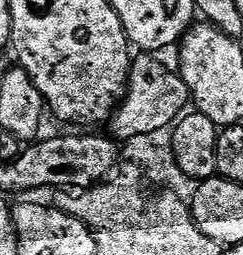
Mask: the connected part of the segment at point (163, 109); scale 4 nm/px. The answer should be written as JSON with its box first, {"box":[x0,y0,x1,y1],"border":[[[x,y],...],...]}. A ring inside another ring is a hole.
{"box":[111,56,191,142],"border":[[[137,56],[132,58],[129,67],[129,84],[125,87],[125,96],[111,118],[112,136],[122,142],[131,140],[133,136],[147,135],[148,132],[172,126],[186,112],[191,101],[189,89],[183,83],[180,72],[173,70],[172,73],[163,62],[157,61],[161,59],[156,56]]]}

